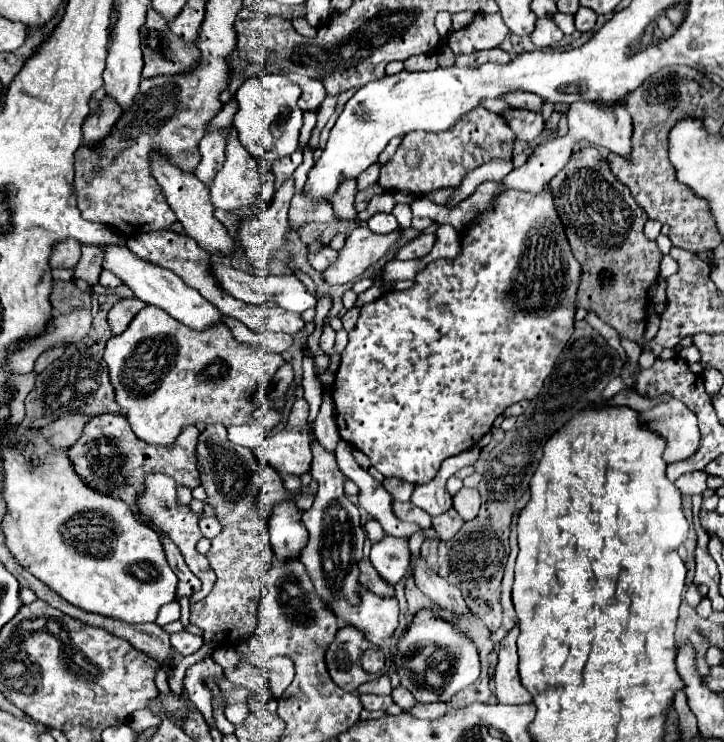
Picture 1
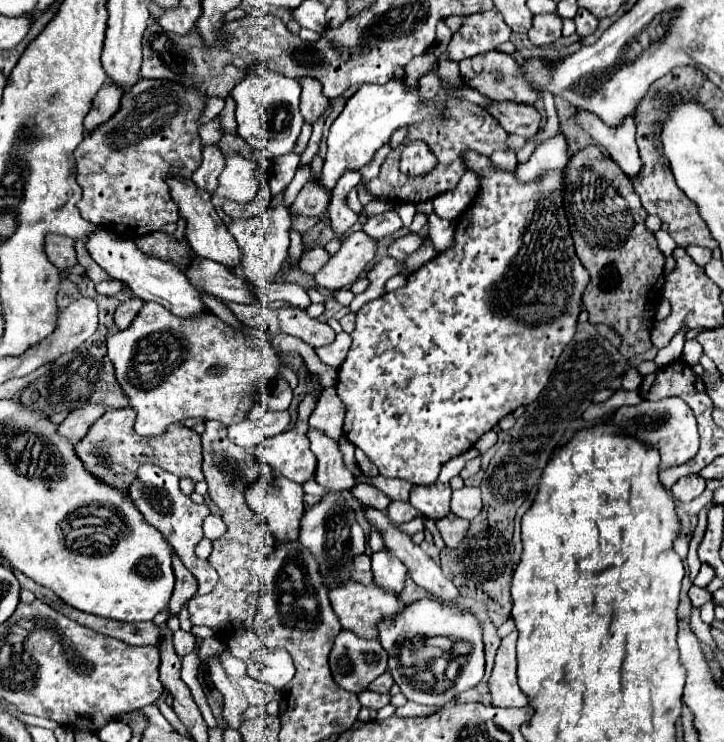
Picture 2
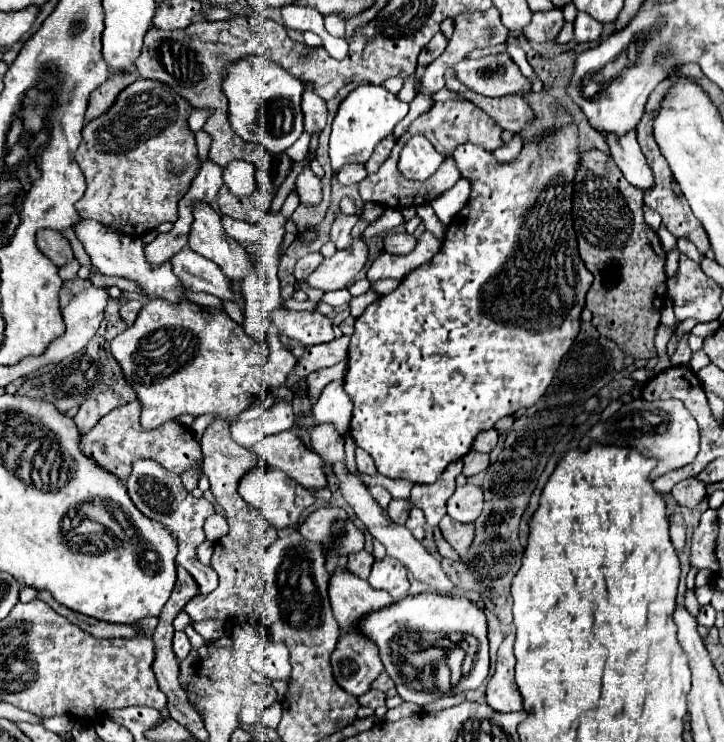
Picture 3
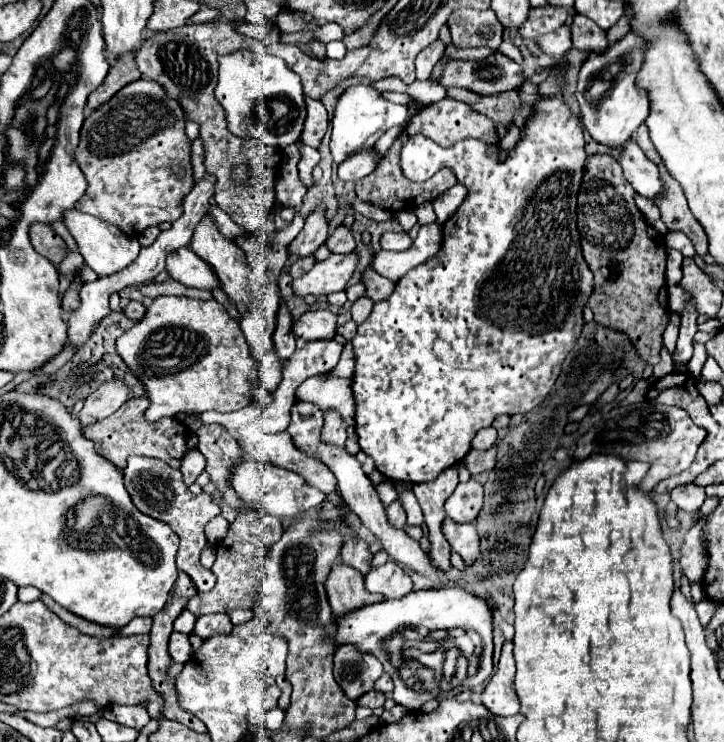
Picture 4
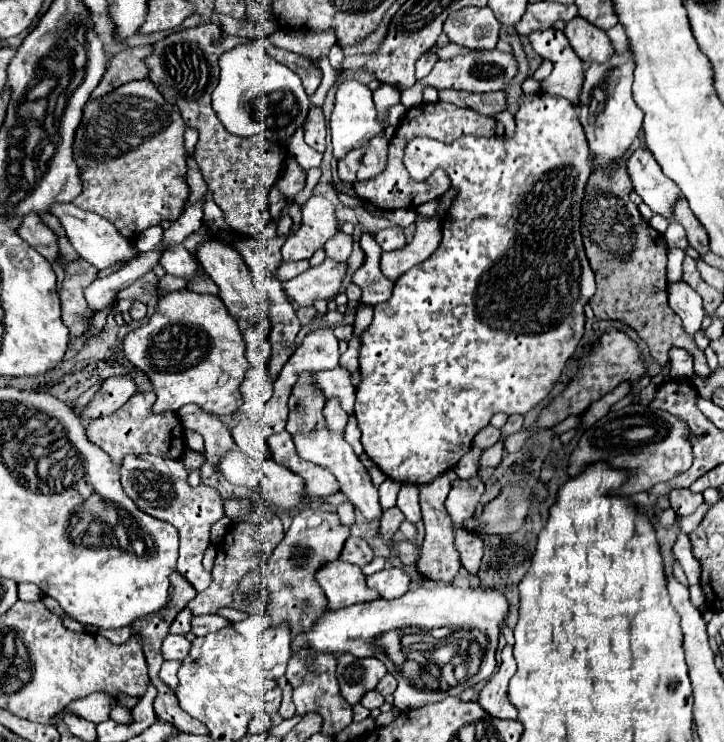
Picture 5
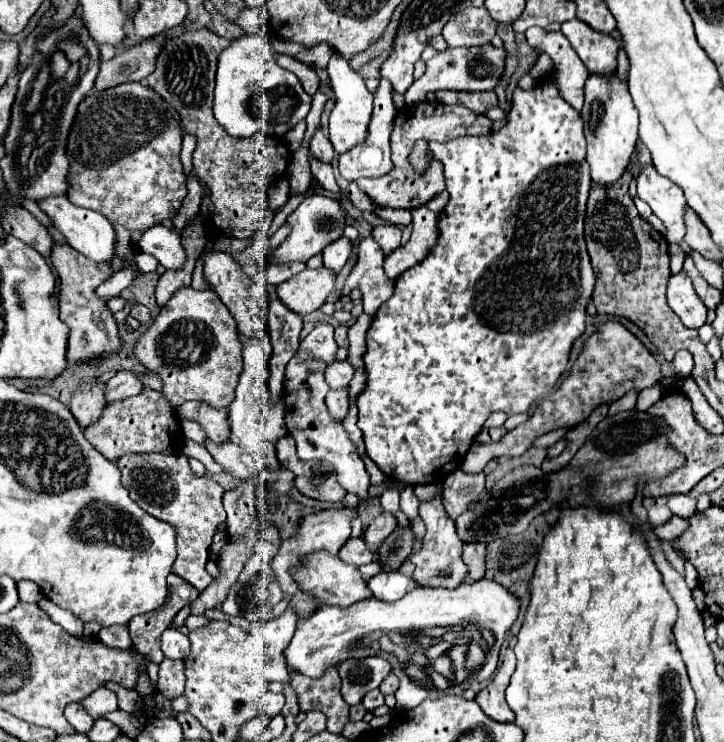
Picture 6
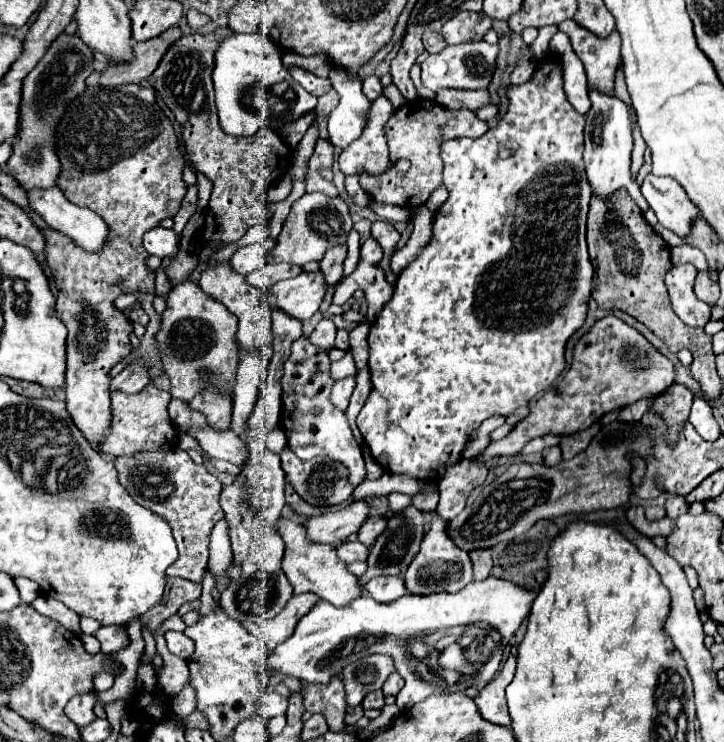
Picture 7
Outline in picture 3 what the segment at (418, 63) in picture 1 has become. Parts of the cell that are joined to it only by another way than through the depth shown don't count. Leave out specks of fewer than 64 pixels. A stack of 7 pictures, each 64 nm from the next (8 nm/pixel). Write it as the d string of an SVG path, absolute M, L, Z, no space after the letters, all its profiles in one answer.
M416 76L410 80L404 80L404 88L396 94L396 98L402 98L402 102L412 102L414 100L414 84L416 84Z

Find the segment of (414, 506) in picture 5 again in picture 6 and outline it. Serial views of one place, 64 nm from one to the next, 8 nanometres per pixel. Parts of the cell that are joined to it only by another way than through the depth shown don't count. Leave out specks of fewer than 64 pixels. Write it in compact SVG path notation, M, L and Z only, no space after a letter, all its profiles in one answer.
M406 488L402 490L402 498L400 498L400 508L402 512L412 520L418 516L418 498L414 496L414 490L412 488Z

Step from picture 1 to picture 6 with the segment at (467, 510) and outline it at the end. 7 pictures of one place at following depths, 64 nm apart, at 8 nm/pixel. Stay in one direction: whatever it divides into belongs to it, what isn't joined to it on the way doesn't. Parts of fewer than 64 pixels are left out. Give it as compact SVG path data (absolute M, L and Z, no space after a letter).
M460 468L450 472L442 482L442 506L446 514L456 520L466 512L470 500L474 500L484 490L484 474L466 474Z

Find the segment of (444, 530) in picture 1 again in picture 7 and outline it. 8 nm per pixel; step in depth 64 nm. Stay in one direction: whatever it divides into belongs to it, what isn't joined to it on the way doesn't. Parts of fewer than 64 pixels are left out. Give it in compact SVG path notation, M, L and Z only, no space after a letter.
M478 550L470 552L472 564L474 564L474 580L486 580L492 572L492 552L490 550Z

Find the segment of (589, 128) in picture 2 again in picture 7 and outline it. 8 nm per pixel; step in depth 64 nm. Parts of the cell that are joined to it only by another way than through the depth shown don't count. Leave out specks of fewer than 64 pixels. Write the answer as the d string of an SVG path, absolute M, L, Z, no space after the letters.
M646 176L640 190L662 226L680 238L686 238L690 234L690 228L700 212L690 202L686 190L674 178Z

